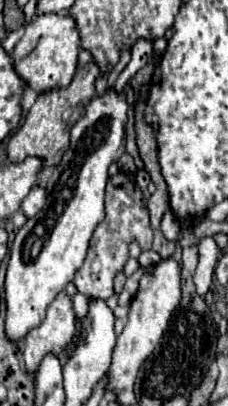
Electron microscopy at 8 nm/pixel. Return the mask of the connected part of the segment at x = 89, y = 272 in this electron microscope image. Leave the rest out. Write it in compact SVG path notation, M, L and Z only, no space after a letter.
M118 173L108 181L106 189L106 219L96 227L88 255L84 259L84 265L78 269L74 277L74 285L78 287L80 293L86 297L100 297L108 299L114 293L114 275L124 267L128 259L128 245L132 239L138 239L142 249L152 249L152 229L150 229L150 219L148 219L148 209L142 205L140 213L140 203L142 203L142 191L134 183L134 179L126 173Z

